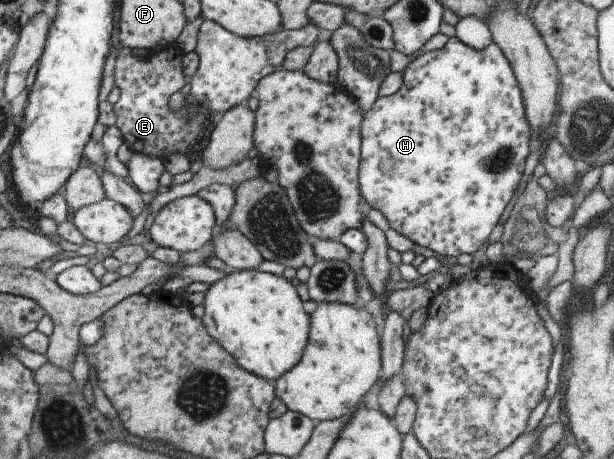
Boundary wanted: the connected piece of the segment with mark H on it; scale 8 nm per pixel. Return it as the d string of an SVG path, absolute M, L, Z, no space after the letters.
M456 36L449 38L440 49L424 52L406 63L401 71L401 81L397 91L391 95L377 98L362 116L359 127L361 159L357 178L360 195L369 207L379 211L385 217L393 231L397 231L411 243L427 247L435 251L437 255L448 255L449 257L457 257L463 253L471 255L487 241L489 233L499 222L499 217L507 203L513 199L515 190L521 181L525 159L531 148L529 123L523 115L523 98L519 91L519 84L513 75L510 63L507 63L507 58L503 57L503 52L495 42L492 41L487 44L487 47L476 50L463 45Z

